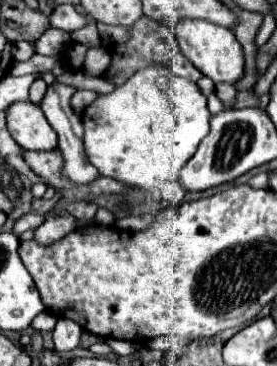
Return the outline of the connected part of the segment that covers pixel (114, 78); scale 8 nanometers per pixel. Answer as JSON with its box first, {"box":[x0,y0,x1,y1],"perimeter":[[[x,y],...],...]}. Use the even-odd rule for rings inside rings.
{"box":[103,17,201,85],"perimeter":[[[141,17],[131,29],[131,39],[129,43],[117,45],[117,51],[111,53],[111,67],[109,71],[103,75],[107,81],[115,83],[115,85],[123,85],[133,73],[137,73],[141,67],[149,67],[153,63],[165,63],[165,67],[171,69],[173,75],[185,77],[189,81],[199,81],[201,79],[201,71],[195,69],[181,53],[179,45],[177,45],[177,37],[173,37],[173,31],[169,31],[165,25],[151,21],[147,17]]]}

